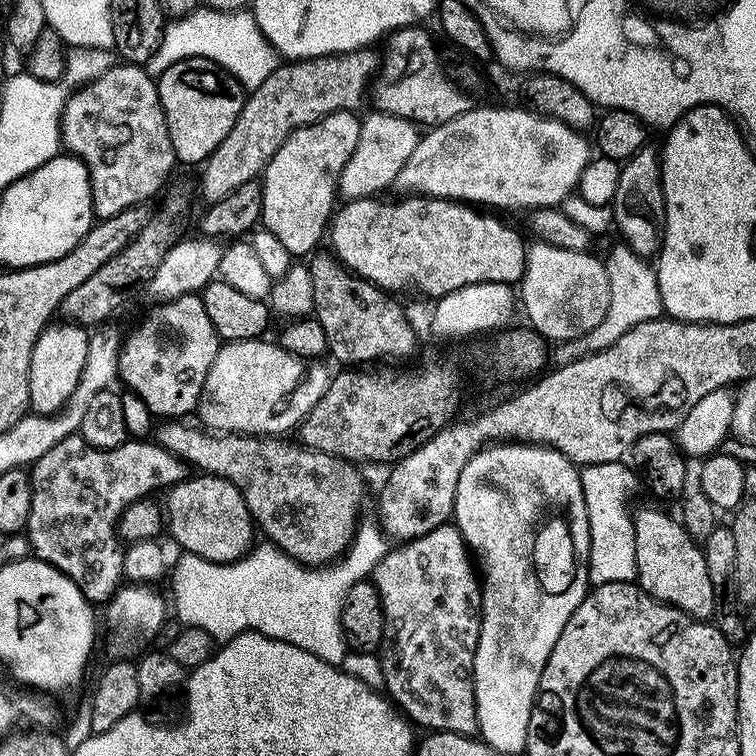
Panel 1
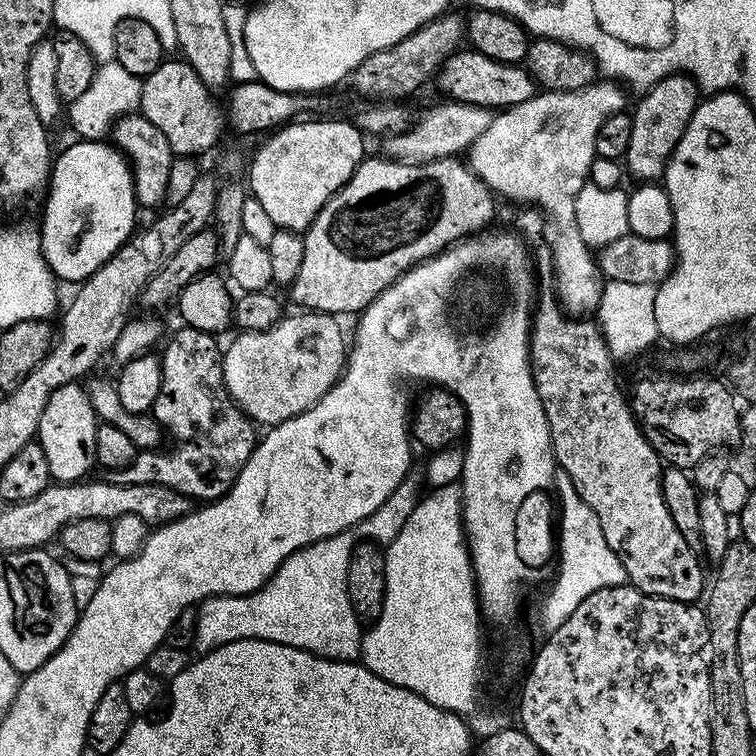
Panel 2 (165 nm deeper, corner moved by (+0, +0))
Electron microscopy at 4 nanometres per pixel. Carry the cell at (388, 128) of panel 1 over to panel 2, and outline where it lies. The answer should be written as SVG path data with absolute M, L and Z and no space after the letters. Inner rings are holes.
M456 101L443 103L438 108L428 109L418 124L413 123L403 132L391 135L386 142L388 143L387 155L391 159L397 159L403 164L410 165L449 159L454 155L467 151L472 143L486 132L487 127L491 125L495 116L495 113L489 108Z

